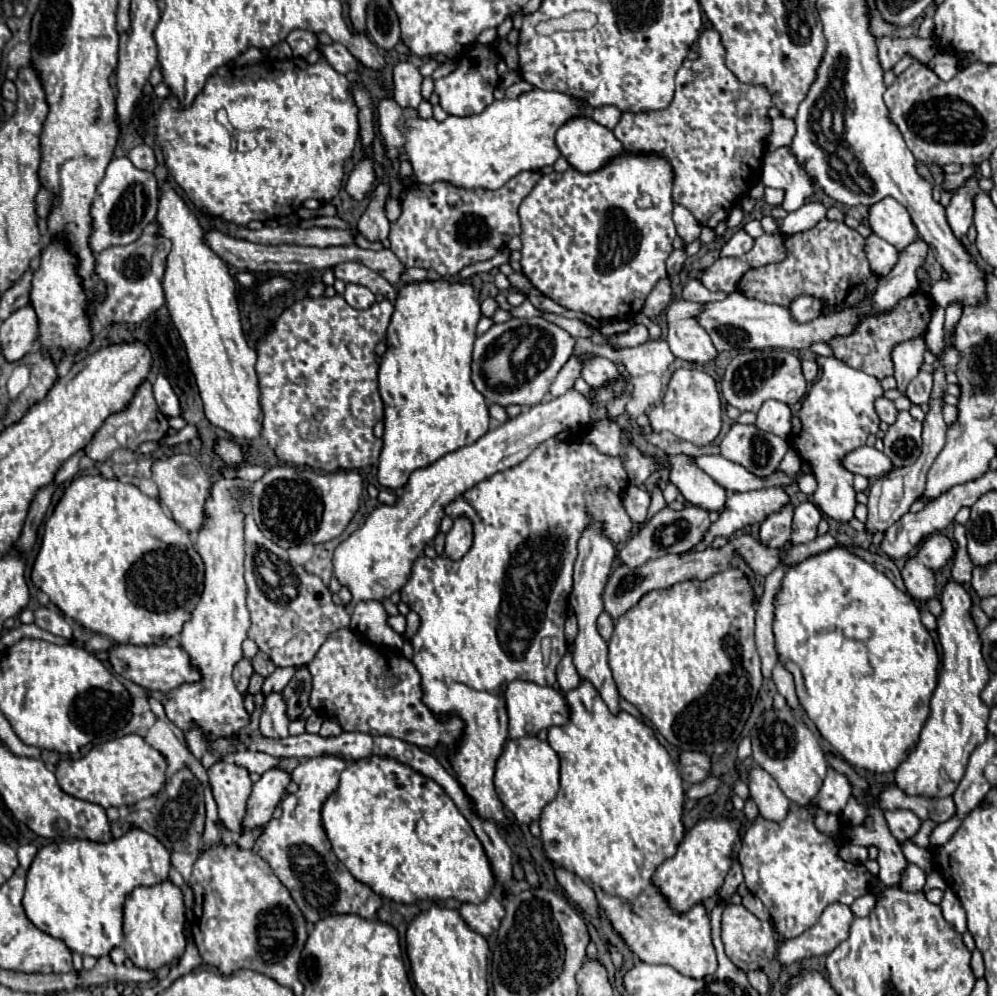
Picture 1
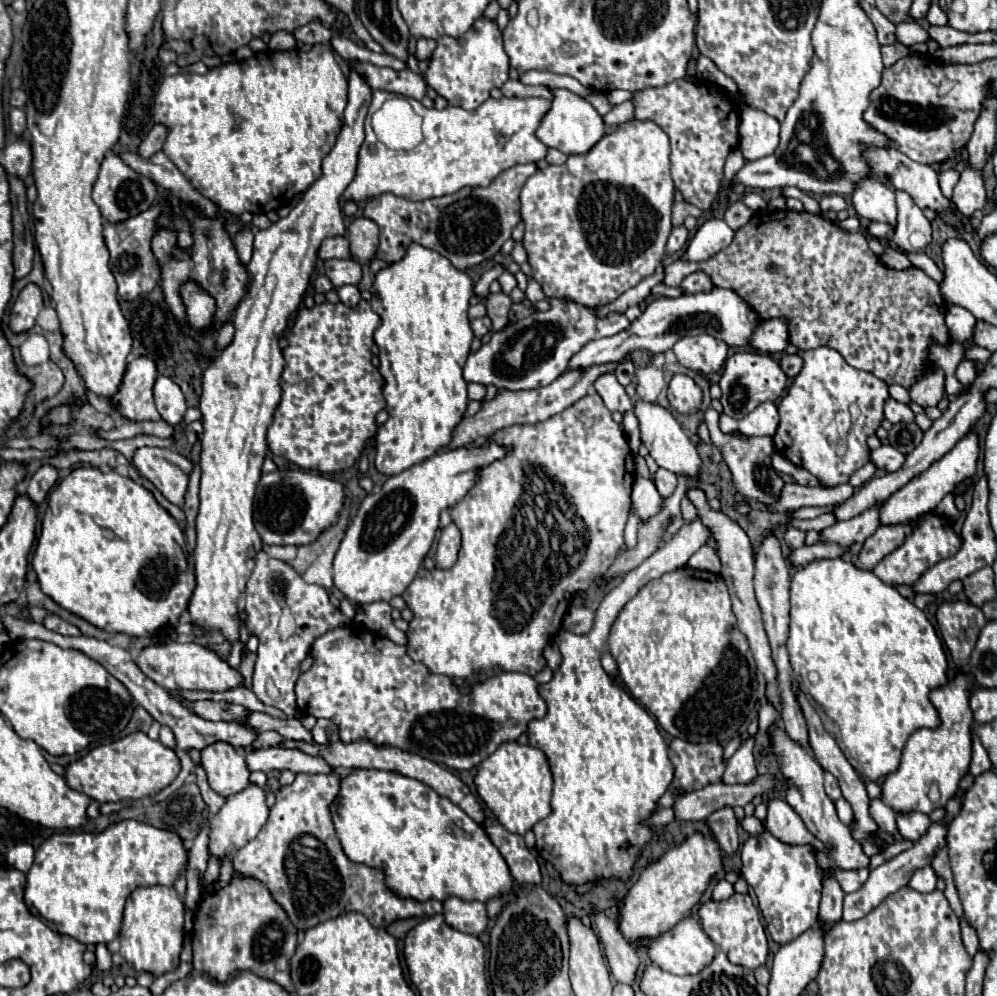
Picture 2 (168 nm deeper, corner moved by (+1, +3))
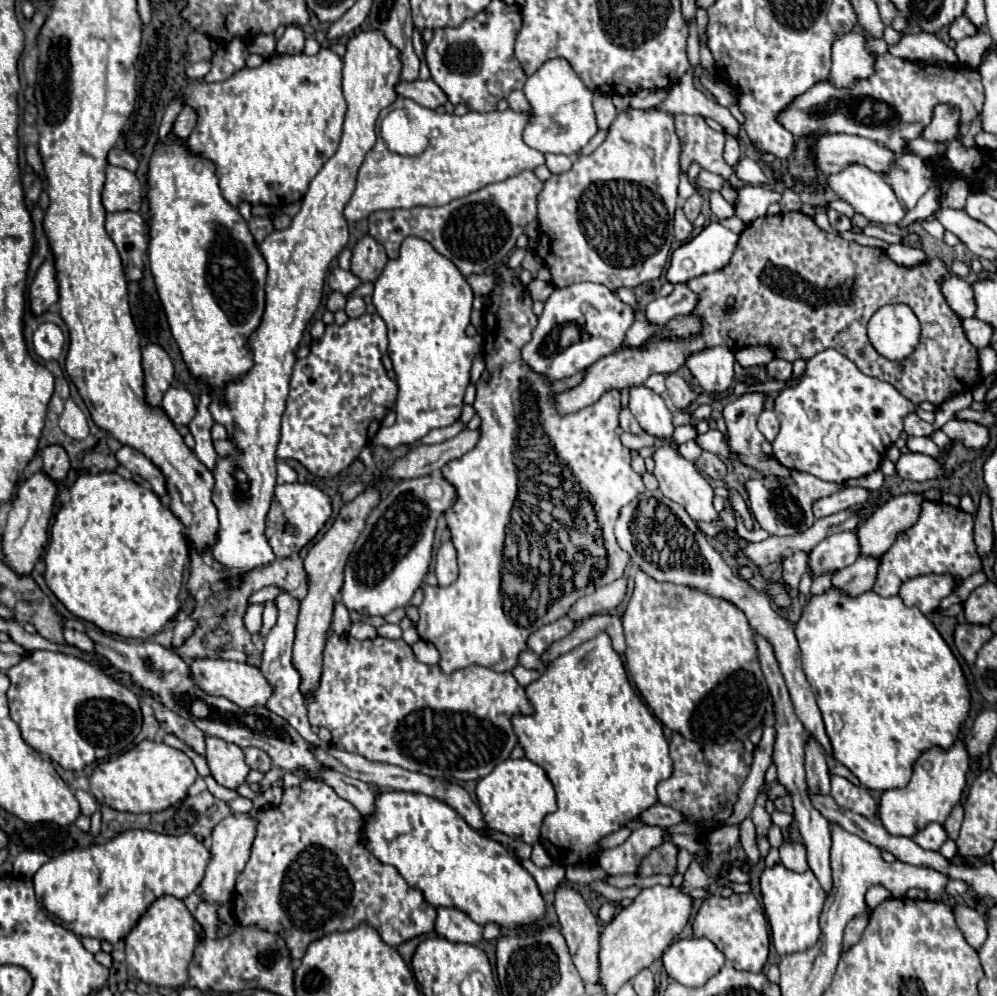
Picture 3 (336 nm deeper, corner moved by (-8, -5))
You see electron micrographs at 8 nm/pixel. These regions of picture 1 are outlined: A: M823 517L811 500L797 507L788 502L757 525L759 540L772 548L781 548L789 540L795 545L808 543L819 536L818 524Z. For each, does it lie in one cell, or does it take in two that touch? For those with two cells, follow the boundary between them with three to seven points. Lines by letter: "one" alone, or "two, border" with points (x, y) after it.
A: two, border (795, 507), (792, 515), (791, 539)

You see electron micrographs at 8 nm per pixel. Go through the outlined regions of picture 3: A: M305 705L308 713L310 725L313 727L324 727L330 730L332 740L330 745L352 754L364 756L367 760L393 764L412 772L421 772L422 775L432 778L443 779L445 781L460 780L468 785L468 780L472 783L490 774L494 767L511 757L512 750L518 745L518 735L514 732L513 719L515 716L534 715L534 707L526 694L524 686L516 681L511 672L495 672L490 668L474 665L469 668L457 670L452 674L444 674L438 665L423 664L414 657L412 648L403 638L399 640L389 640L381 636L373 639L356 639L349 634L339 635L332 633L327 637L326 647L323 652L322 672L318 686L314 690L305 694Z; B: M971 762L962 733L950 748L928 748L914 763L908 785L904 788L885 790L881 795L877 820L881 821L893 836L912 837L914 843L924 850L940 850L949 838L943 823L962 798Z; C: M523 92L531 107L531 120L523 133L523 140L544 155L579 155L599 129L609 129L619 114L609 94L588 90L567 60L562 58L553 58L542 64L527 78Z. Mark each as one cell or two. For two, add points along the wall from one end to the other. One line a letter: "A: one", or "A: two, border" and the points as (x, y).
A: one
B: two, border (942, 824), (935, 821), (927, 823), (918, 829), (913, 836)
C: two, border (593, 93), (592, 107), (599, 128)

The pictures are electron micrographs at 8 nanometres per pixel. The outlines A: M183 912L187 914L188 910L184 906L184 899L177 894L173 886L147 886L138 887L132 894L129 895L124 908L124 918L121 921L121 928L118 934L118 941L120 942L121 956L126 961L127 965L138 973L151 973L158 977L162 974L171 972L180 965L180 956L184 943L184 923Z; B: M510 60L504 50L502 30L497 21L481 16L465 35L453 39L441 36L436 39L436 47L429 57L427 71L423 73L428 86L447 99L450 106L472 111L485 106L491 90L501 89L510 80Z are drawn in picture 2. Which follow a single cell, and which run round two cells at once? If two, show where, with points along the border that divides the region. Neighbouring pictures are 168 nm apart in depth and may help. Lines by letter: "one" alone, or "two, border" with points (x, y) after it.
A: one
B: one

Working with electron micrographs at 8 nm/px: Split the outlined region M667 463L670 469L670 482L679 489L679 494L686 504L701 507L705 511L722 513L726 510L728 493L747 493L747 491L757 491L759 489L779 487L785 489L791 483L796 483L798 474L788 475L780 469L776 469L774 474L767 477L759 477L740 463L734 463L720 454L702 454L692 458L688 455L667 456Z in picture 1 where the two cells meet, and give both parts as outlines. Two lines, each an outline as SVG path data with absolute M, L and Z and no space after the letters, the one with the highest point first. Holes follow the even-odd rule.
M667 456L667 463L670 482L679 489L680 497L686 504L718 514L726 510L728 492L696 466L691 456Z
M702 454L693 458L694 463L704 473L710 475L718 485L726 489L728 493L747 493L759 489L779 487L785 489L791 483L796 483L798 474L788 475L780 469L767 477L759 477L740 463L734 463L720 454Z

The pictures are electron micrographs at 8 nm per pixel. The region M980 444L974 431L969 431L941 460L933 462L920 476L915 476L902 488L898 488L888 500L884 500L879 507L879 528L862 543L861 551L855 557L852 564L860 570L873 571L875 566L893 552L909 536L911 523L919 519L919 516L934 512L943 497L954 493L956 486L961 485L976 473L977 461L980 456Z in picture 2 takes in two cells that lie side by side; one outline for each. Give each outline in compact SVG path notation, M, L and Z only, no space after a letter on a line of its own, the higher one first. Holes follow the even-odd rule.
M969 431L941 460L933 462L920 476L915 476L902 488L898 488L888 500L884 500L879 507L879 525L907 524L919 519L919 516L934 512L943 497L954 493L956 486L961 485L976 473L977 461L980 456L980 444L974 431Z
M911 523L880 525L869 538L862 543L861 551L855 557L852 564L860 570L873 571L875 566L893 552L909 536Z

